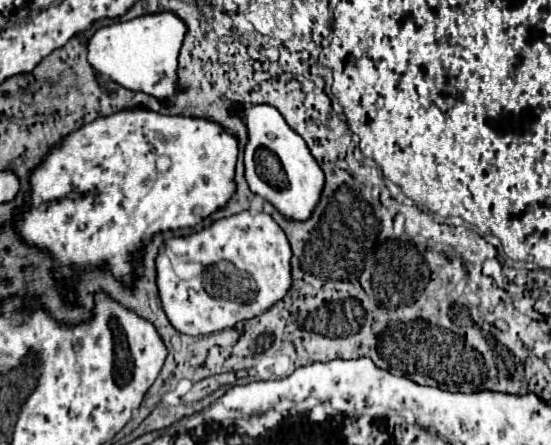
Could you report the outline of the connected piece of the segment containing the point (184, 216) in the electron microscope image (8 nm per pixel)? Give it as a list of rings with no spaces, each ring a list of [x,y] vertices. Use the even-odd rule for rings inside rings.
[[[128,109],[128,111],[120,111],[114,113],[110,117],[102,117],[96,119],[90,125],[80,127],[76,133],[70,133],[56,149],[50,151],[48,159],[38,165],[32,173],[32,205],[26,211],[22,223],[18,223],[18,231],[20,235],[36,245],[36,247],[44,247],[50,251],[50,255],[54,257],[56,263],[56,275],[64,277],[64,275],[72,275],[72,267],[94,267],[104,263],[106,267],[112,269],[114,277],[126,283],[132,283],[134,279],[134,267],[132,267],[132,251],[140,249],[154,233],[160,231],[168,231],[168,229],[180,229],[180,227],[194,227],[198,225],[202,219],[206,219],[208,215],[212,215],[218,207],[226,205],[226,201],[232,197],[232,193],[236,191],[234,185],[234,167],[236,167],[236,157],[238,157],[238,143],[232,135],[228,135],[222,127],[208,123],[204,119],[190,119],[190,117],[170,117],[170,115],[160,115],[160,113],[152,113],[148,109]]]

